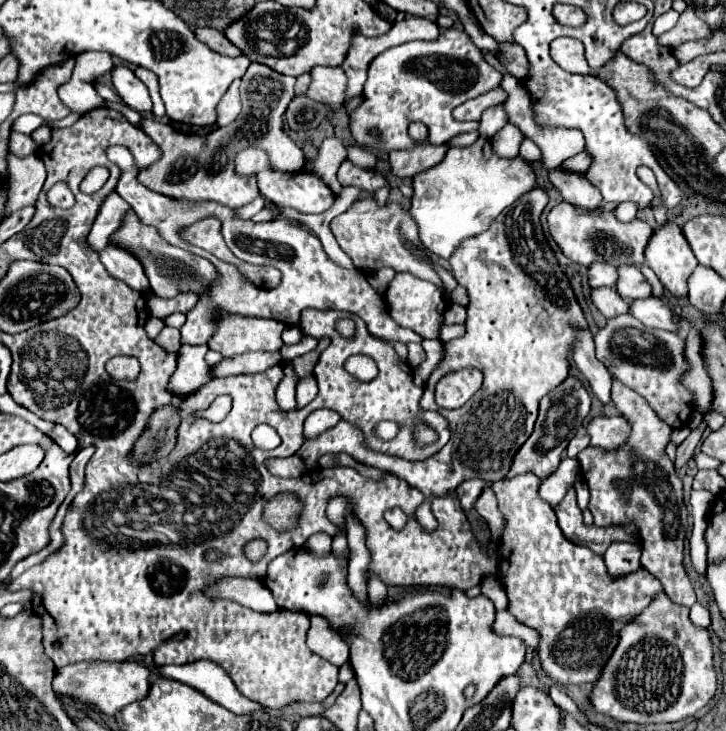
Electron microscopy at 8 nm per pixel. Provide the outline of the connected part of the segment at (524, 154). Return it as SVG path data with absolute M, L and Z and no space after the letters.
M523 138L521 148L519 148L519 156L525 160L541 160L541 150L535 146L535 142L531 142L529 138Z

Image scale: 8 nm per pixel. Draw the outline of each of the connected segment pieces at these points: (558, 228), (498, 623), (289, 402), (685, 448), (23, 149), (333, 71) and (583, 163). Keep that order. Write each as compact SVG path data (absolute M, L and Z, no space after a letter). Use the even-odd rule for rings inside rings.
M557 204L547 216L547 232L549 238L559 246L559 250L573 262L581 266L589 266L591 262L607 262L611 266L635 264L641 266L645 262L645 246L653 234L653 228L641 220L633 220L629 224L621 224L613 218L613 212L603 214L597 210L581 210L571 204ZM595 234L597 234L597 250L595 250Z
M507 610L503 612L497 612L495 616L495 622L493 622L493 632L499 634L499 636L515 636L519 640L523 640L527 646L537 646L539 642L539 636L535 630L523 626L521 622L517 622L515 618L511 618L511 614Z
M281 362L283 364L283 380L277 386L277 404L283 410L293 410L295 408L295 384L297 384L297 374L291 362Z
M703 420L695 430L691 430L691 434L681 442L681 446L677 448L677 458L675 458L675 468L677 470L681 470L681 466L695 454L695 448L697 448L697 444L699 444L699 440L701 440L701 434L703 434L703 430L707 428L707 422Z
M13 132L9 136L9 150L15 154L15 156L29 156L33 154L37 148L37 144L31 140L31 136L25 136L25 134L17 134Z
M315 66L311 72L309 90L301 96L321 104L341 104L345 92L345 74L341 68Z
M577 154L575 158L567 158L567 162L563 162L563 170L571 170L571 172L585 172L589 166L589 156L587 154Z

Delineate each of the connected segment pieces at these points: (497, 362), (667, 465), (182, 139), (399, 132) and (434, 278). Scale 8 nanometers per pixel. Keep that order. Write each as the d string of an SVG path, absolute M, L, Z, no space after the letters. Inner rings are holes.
M533 188L527 200L519 200L515 206L503 210L487 232L463 240L459 250L449 258L455 280L469 292L467 332L463 338L445 344L445 356L425 384L423 408L439 410L449 420L453 430L451 440L421 464L401 464L401 458L367 450L363 434L341 420L319 438L305 438L297 454L305 460L307 468L313 468L321 454L345 452L365 466L375 466L403 478L425 494L425 502L415 510L415 518L425 532L437 528L437 520L429 512L435 498L453 494L469 478L481 478L491 484L505 478L515 452L533 432L539 398L567 378L567 354L573 342L571 324L587 326L569 280L541 230L539 216L547 202L547 194L541 188ZM467 366L479 368L485 374L481 390L457 410L439 408L433 400L435 384L441 376Z
M617 380L611 388L611 400L621 416L627 418L631 434L619 450L599 450L589 446L577 456L591 492L589 512L595 518L595 526L625 524L633 520L639 526L639 540L643 548L641 566L659 578L671 602L691 608L695 604L695 592L683 568L683 540L689 526L689 512L683 504L681 480L673 468L673 462L665 454L671 428L655 416L639 394Z
M253 62L241 80L243 110L229 126L217 128L203 136L195 136L181 132L175 126L143 120L143 132L149 134L151 140L163 148L163 158L153 166L141 170L137 176L139 182L155 192L173 198L189 198L189 200L211 198L235 210L247 206L253 198L257 198L257 182L255 182L255 174L241 176L235 172L233 160L237 152L245 148L243 144L255 146L257 150L269 154L269 162L271 166L275 166L275 170L295 172L301 170L305 164L301 148L283 132L283 120L281 120L287 104L295 96L293 84L295 84L293 76L283 76L263 64ZM179 184L181 184L181 196L179 196Z
M449 28L433 42L407 42L375 56L363 86L363 102L349 114L349 128L361 146L373 148L375 142L369 138L369 130L379 128L383 140L391 144L391 150L409 150L417 142L411 140L407 128L411 122L423 122L429 128L427 142L439 146L459 132L477 130L477 122L457 122L451 110L499 86L499 82L501 72L483 60L481 50L471 44L467 34Z
M365 194L365 198L357 200L347 212L343 212L341 216L337 216L337 218L331 222L331 232L335 234L335 238L337 238L339 246L341 246L341 250L353 260L355 268L361 270L363 274L373 274L373 272L377 272L379 268L391 266L395 272L411 272L411 274L421 276L421 278L425 276L425 280L431 280L431 282L435 282L441 290L445 290L443 284L441 284L441 280L439 280L439 276L437 276L437 272L435 272L429 264L417 260L417 258L403 246L403 242L401 242L403 238L411 240L411 242L413 242L415 246L419 246L419 248L421 248L421 240L419 240L419 236L417 236L417 224L411 222L409 212L405 212L399 204L387 204L387 206L383 206L383 208L379 208L379 206L375 204L373 196L371 196L371 194Z

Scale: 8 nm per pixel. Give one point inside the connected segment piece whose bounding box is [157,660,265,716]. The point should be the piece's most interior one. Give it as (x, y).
(204, 675)

